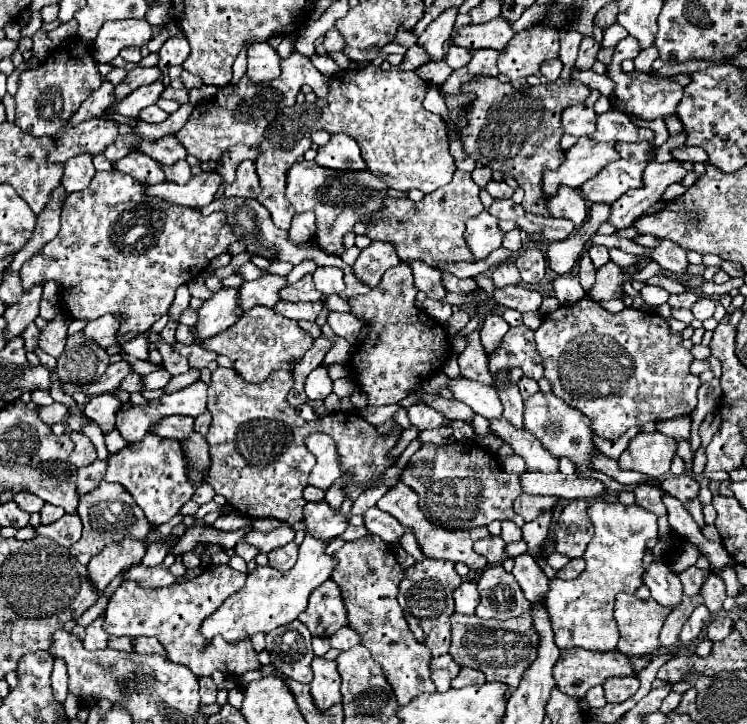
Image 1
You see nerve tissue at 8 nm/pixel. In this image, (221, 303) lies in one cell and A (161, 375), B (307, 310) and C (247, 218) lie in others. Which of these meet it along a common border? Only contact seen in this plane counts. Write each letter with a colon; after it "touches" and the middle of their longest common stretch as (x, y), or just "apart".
A: apart
B: apart
C: apart

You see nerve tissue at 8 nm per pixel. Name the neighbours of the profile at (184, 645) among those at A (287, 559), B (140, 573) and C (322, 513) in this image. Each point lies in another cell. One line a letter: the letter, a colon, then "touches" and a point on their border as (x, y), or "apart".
A: apart
B: touches (146, 587)
C: apart

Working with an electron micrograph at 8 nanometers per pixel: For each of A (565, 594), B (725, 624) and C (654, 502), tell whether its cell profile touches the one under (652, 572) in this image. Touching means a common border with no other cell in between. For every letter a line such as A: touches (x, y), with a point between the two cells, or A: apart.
A: touches (641, 577)
B: apart
C: apart

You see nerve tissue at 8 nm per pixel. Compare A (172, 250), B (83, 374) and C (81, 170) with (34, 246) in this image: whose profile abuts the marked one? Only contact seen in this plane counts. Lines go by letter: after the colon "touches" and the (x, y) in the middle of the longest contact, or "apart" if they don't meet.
A: touches (48, 241)
B: apart
C: touches (63, 189)

